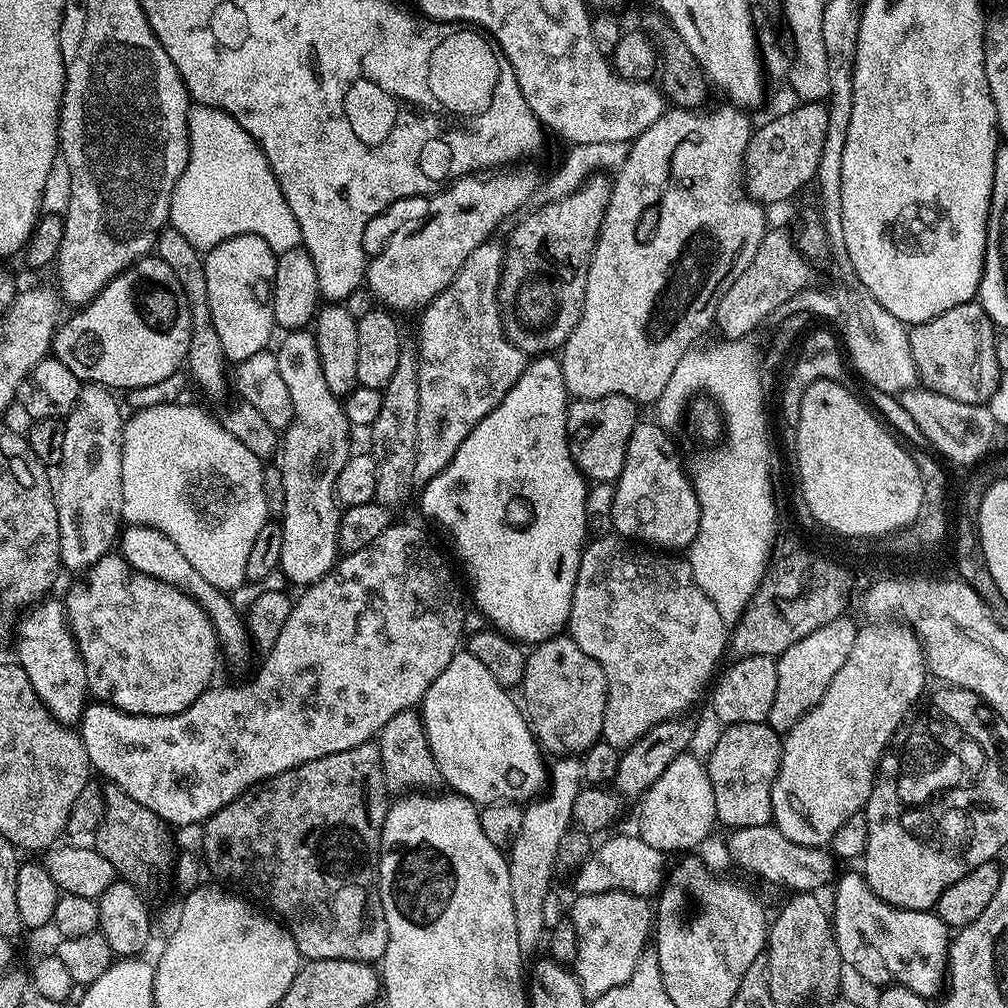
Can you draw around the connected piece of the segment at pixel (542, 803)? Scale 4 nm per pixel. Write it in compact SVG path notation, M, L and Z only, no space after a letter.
M560 758L553 764L556 765L551 765L546 795L533 799L524 808L522 830L506 852L510 870L510 899L514 902L514 922L518 925L518 946L525 954L531 954L539 944L541 947L545 943L546 923L542 913L545 912L546 896L554 888L552 875L558 872L558 846L568 829L573 827L574 798L578 798L586 780L584 766L579 759Z

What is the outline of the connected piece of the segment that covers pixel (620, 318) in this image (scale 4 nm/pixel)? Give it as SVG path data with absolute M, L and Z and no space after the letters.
M735 106L727 107L712 108L709 112L695 108L669 107L660 115L658 122L654 122L654 126L647 128L637 140L631 141L628 157L622 162L612 180L610 202L606 206L600 236L596 239L596 249L592 255L590 270L586 278L586 294L582 314L578 318L578 326L574 326L570 338L566 338L564 347L558 352L558 359L562 366L562 378L566 382L569 397L589 400L618 394L630 398L638 406L655 405L662 390L666 390L666 382L670 382L674 374L674 366L678 366L678 362L682 362L682 358L701 343L700 335L707 328L713 327L718 302L722 302L722 294L726 294L726 290L734 286L734 278L738 278L742 270L750 266L750 261L758 251L758 246L762 243L766 231L765 209L748 197L748 193L744 191L742 179L744 152L752 140L754 123L752 124L751 118L748 117L751 115L745 109Z

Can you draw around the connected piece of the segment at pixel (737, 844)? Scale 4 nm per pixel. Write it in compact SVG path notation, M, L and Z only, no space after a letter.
M775 823L763 824L762 826L750 826L749 828L733 828L726 836L726 856L740 868L745 868L754 876L761 876L780 888L789 888L789 893L811 892L823 884L831 885L834 880L832 876L832 864L834 860L823 847L811 848L799 845L786 838L785 834L779 832Z

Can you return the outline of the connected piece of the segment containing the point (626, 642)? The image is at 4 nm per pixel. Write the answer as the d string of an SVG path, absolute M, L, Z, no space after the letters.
M609 534L606 536L598 536L595 537L585 547L584 551L580 553L580 565L578 566L578 578L574 582L574 594L572 595L572 605L570 606L570 618L568 619L568 626L566 629L567 635L571 636L574 642L578 642L578 646L582 646L582 650L586 650L586 654L590 654L590 658L594 658L594 662L598 662L598 666L602 666L602 674L606 674L606 682L608 683L608 701L606 702L606 718L602 722L602 730L604 731L604 735L602 737L603 743L609 744L610 746L614 746L618 749L626 749L632 745L638 738L642 738L642 734L646 734L646 730L650 730L654 726L658 726L662 722L666 722L667 720L674 720L685 715L684 711L687 710L688 707L691 706L692 703L695 702L696 699L700 696L700 691L703 690L704 687L707 689L709 687L710 681L713 679L714 673L717 671L716 663L719 662L720 659L723 658L724 652L726 656L726 649L730 644L730 632L729 629L724 624L722 617L718 614L718 610L715 609L714 602L705 594L700 586L698 586L698 582L695 581L694 574L691 573L691 566L688 564L687 559L678 557L676 554L656 554L660 556L651 556L648 552L639 552L627 539L621 538L615 534Z

